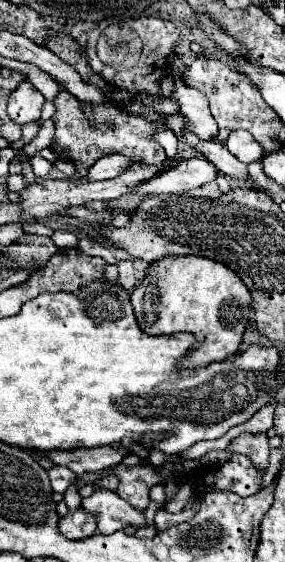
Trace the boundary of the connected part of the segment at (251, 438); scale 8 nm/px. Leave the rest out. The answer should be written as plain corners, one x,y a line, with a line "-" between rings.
243,433
239,435
237,439
231,441
229,449
233,449
233,453
243,453
247,455
253,465
257,465
257,469
261,471
267,471
269,467
269,443
267,443
267,435
261,433
261,435
249,435
249,433

